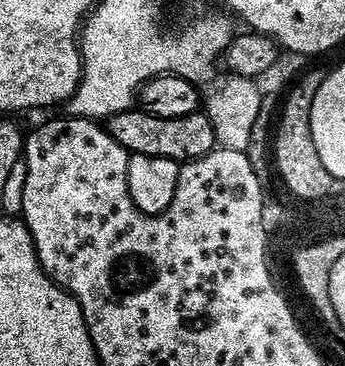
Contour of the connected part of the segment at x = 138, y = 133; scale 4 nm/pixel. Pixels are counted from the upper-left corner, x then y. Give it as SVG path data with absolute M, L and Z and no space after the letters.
M130 108L113 114L107 120L109 135L126 150L147 156L167 156L179 163L190 162L193 158L211 152L218 145L217 137L208 114L198 112L187 116L155 116L140 108Z

